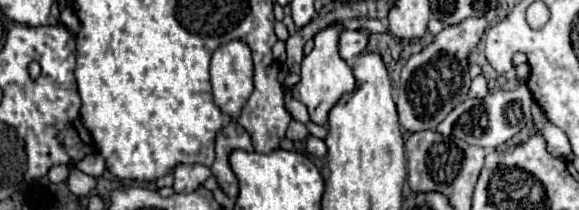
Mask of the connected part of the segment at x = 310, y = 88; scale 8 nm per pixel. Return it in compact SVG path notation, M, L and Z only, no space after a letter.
M332 23L326 29L318 31L314 35L314 49L308 57L302 61L302 73L300 73L300 83L292 89L292 97L302 101L308 107L310 119L318 125L326 125L328 121L328 111L338 103L338 99L344 93L352 93L356 89L354 73L346 61L342 61L338 53L338 37L340 37L342 23Z

